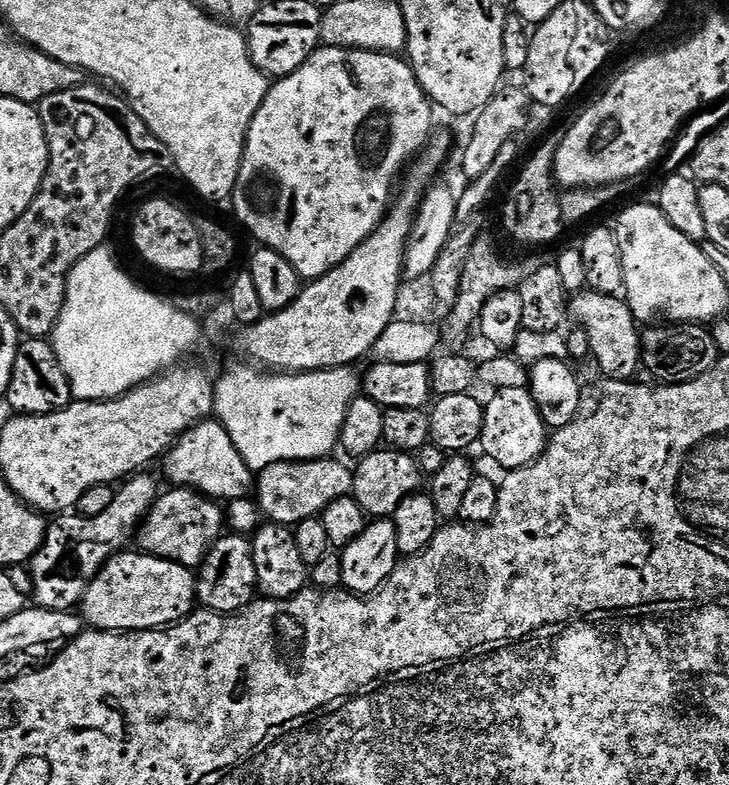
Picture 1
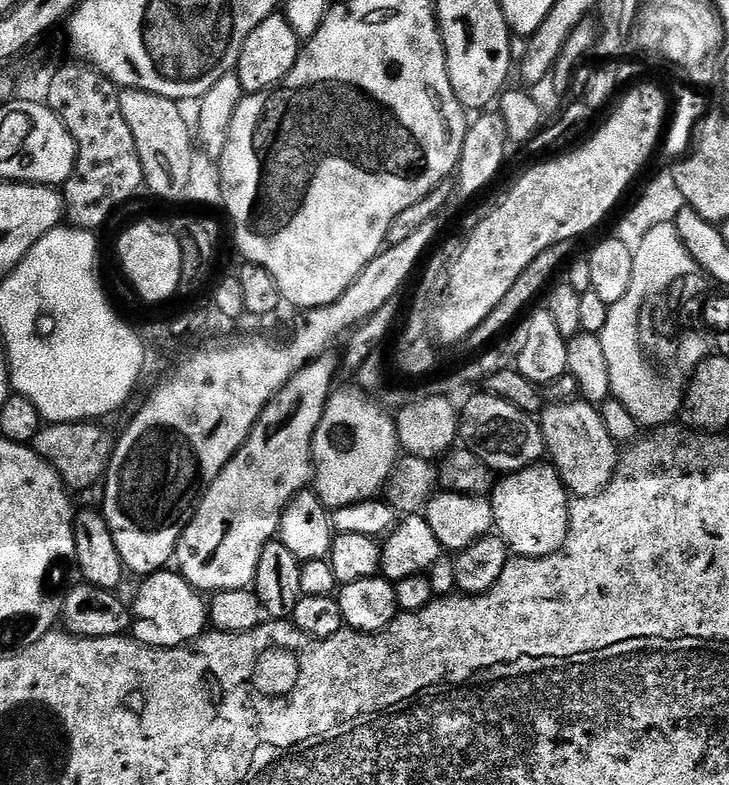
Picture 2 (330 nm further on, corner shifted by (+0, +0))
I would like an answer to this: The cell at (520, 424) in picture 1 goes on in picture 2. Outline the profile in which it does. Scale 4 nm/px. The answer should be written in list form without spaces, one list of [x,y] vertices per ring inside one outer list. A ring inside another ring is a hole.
[[[576,398],[567,403],[549,403],[539,413],[547,459],[573,497],[593,496],[612,480],[618,459],[618,444],[607,433],[599,407]]]

